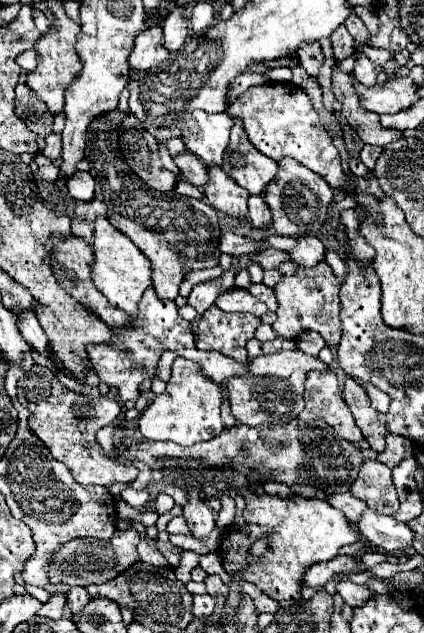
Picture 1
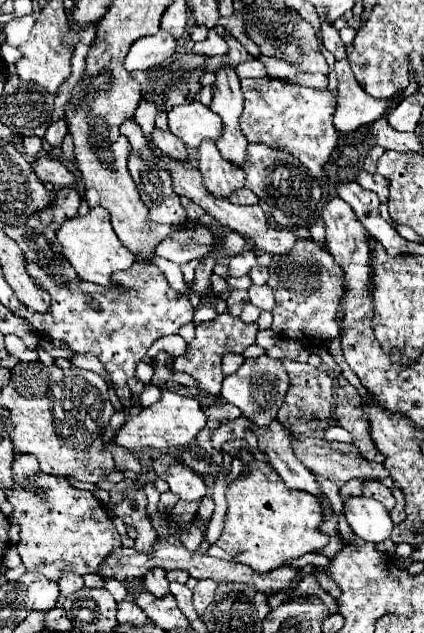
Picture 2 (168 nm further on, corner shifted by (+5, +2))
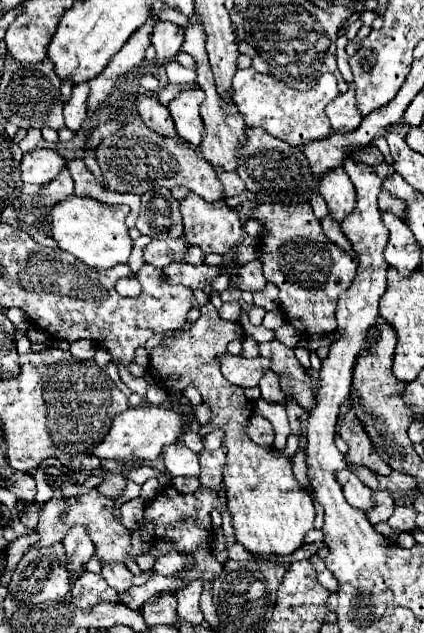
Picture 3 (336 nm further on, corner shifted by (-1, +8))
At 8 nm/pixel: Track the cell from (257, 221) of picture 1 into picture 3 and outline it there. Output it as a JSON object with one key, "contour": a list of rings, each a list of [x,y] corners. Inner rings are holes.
{"contour":[[[214,166],[214,170],[216,170],[216,174],[218,174],[220,182],[222,182],[224,194],[226,194],[228,198],[232,198],[232,196],[236,196],[236,194],[240,194],[240,192],[246,190],[246,188],[244,188],[244,182],[240,180],[240,176],[238,176],[236,172],[226,172],[226,170],[220,170],[220,168],[216,168],[216,166]]]}

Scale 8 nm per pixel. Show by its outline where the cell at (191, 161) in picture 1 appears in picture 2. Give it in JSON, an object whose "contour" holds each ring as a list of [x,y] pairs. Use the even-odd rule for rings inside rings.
{"contour":[[[154,130],[152,138],[154,138],[156,148],[160,148],[164,156],[168,156],[168,158],[172,158],[172,160],[178,160],[178,162],[188,160],[188,148],[186,148],[186,146],[182,144],[182,140],[178,140],[172,132]]]}

